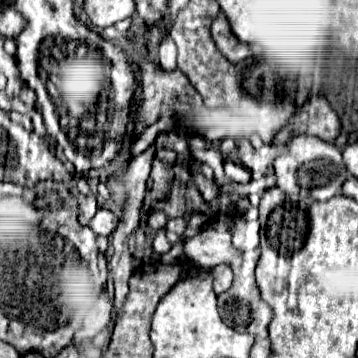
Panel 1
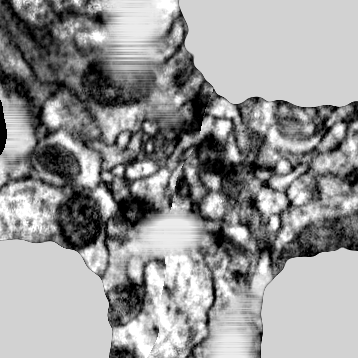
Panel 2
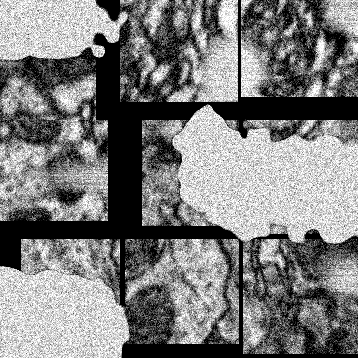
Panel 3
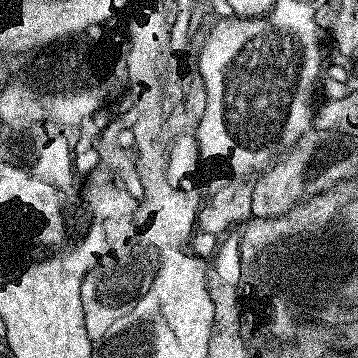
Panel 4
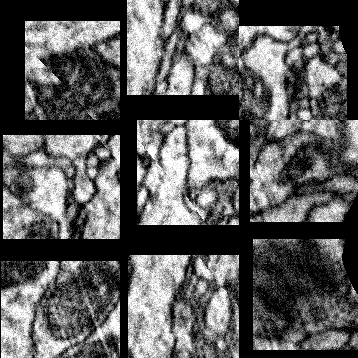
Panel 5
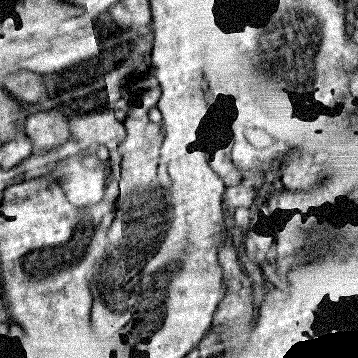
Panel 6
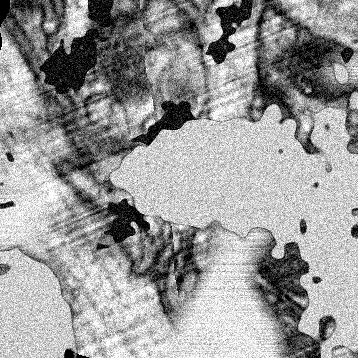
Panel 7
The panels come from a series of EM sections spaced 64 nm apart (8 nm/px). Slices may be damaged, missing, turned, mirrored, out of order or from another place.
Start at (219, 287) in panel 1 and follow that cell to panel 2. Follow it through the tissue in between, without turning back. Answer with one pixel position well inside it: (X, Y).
(136, 268)

